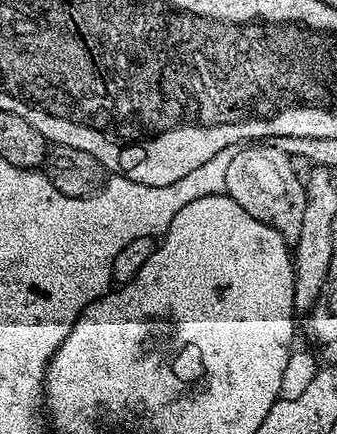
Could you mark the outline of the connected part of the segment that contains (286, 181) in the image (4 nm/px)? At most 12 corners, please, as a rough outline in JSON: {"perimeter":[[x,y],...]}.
{"perimeter":[[281,145],[234,150],[225,193],[297,242],[306,187]]}

